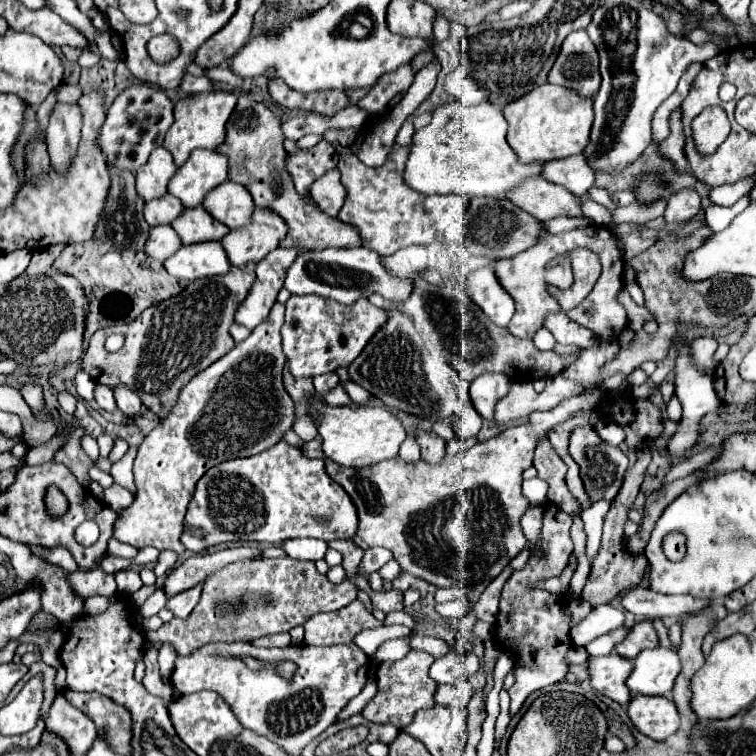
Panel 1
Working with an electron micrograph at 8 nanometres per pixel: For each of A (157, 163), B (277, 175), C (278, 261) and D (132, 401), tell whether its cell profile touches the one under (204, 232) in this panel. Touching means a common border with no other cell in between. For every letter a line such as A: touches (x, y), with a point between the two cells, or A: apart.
A: apart
B: apart
C: apart
D: apart

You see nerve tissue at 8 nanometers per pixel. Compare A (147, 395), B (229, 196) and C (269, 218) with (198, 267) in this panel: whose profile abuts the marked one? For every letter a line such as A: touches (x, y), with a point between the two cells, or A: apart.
A: touches (211, 276)
B: apart
C: touches (226, 254)

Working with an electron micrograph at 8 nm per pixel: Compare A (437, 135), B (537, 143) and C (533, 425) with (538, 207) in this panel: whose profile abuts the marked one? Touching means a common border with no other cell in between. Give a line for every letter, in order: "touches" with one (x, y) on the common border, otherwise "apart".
A: touches (522, 183)
B: apart
C: apart

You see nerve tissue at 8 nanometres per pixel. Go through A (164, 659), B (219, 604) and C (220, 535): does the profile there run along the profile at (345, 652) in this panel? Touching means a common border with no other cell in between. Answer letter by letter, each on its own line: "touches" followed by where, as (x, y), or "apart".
A: touches (173, 666)
B: touches (215, 641)
C: apart

